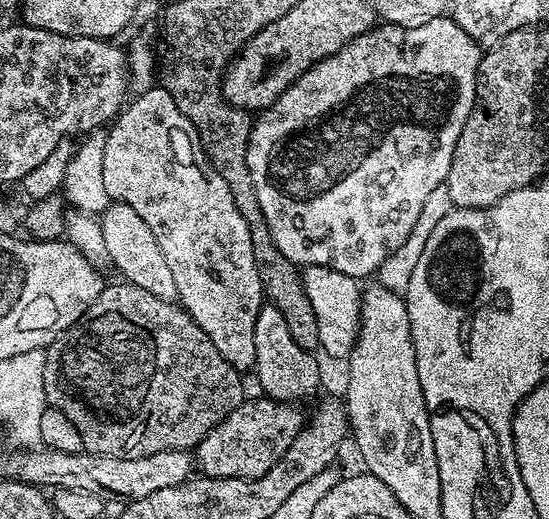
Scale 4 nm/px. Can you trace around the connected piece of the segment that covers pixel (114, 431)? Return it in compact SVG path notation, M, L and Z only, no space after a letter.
M127 282L120 284L109 283L100 292L95 302L86 310L86 314L74 326L70 326L57 338L54 343L49 344L46 349L46 370L44 371L44 385L46 386L46 398L48 407L62 410L70 422L74 422L74 430L78 430L78 435L82 438L82 446L85 452L93 454L110 454L114 458L146 458L150 454L162 454L166 450L178 450L188 452L195 449L197 444L218 426L233 410L239 406L246 398L244 384L241 373L237 372L222 354L218 354L218 346L210 342L210 338L190 318L190 314L184 311L179 303L162 298L154 298L150 290L142 290L142 286L134 286Z

